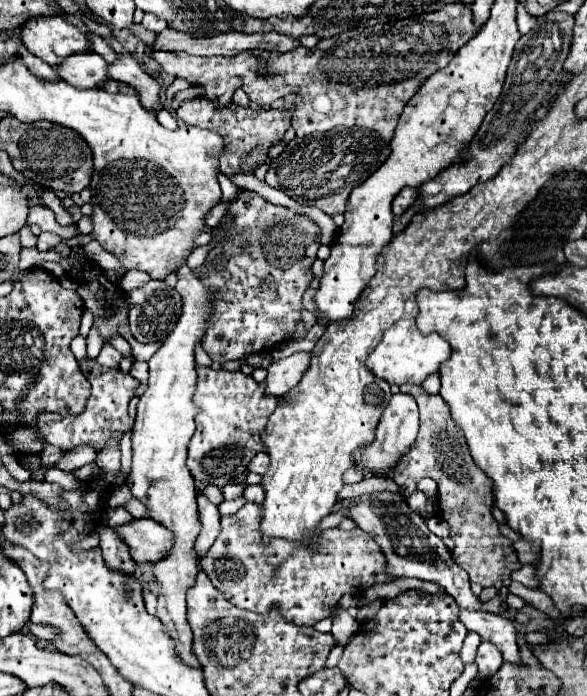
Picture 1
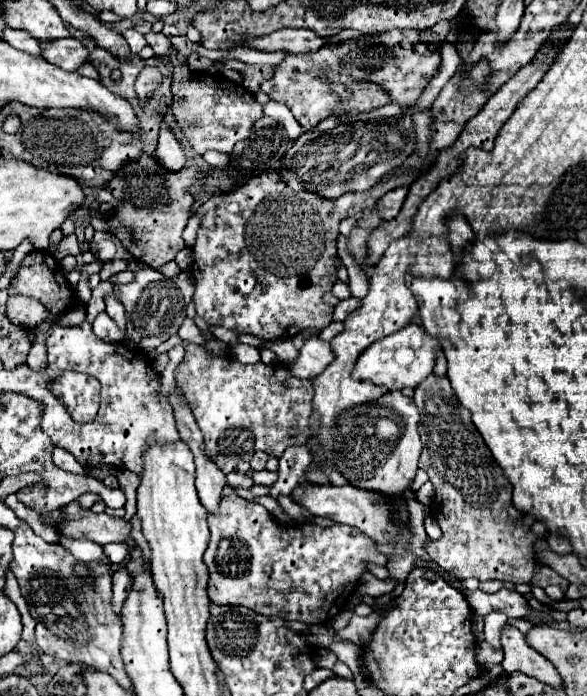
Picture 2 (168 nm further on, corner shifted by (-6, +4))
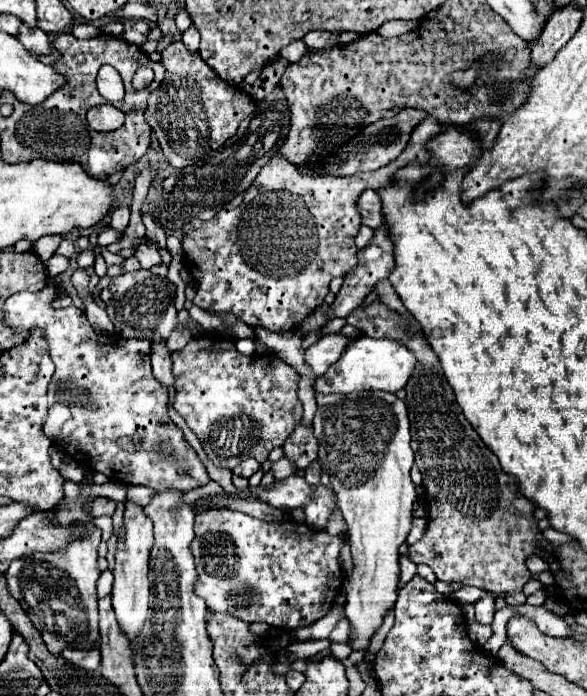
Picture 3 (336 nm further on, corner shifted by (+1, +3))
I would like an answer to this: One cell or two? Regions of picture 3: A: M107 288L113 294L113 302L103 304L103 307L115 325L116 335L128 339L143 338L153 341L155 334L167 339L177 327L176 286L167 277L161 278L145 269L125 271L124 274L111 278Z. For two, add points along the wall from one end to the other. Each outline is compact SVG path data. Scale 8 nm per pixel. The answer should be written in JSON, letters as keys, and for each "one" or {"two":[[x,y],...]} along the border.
{"A":"one"}

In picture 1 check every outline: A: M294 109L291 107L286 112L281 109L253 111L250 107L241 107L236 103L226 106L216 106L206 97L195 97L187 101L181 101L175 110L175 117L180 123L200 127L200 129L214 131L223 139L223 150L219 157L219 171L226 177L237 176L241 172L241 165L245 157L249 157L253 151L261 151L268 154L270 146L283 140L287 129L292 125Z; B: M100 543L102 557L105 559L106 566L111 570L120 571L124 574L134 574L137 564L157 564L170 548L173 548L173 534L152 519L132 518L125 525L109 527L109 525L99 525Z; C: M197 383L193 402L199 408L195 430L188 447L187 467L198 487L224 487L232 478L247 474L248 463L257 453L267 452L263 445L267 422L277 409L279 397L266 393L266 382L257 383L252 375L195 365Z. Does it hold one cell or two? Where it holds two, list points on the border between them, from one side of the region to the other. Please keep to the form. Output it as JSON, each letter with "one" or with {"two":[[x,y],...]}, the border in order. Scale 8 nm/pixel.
{"A":"one","B":{"two":[[112,527],[126,546],[136,564]]},"C":"one"}

